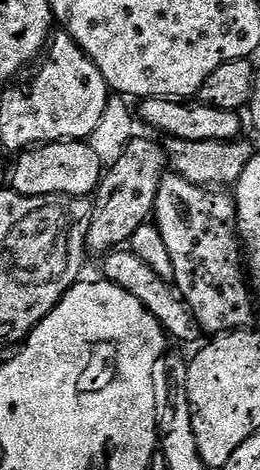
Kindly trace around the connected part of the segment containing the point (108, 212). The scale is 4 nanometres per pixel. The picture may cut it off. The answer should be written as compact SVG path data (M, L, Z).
M139 134L129 141L121 158L106 169L93 196L91 221L87 231L87 247L92 253L106 254L126 245L133 230L152 219L157 190L167 171L167 155L158 139L146 140Z

